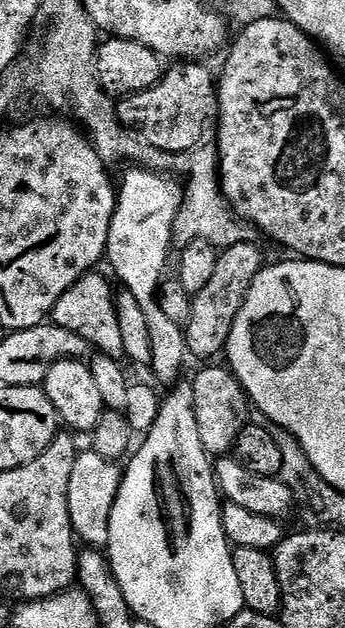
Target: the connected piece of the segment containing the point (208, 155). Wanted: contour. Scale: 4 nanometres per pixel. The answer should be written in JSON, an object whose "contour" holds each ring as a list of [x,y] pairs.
{"contour":[[[213,136],[178,154],[152,150],[150,158],[142,157],[138,165],[146,170],[169,173],[184,179],[181,207],[177,211],[176,221],[173,222],[171,242],[175,248],[181,249],[192,241],[204,240],[223,251],[232,245],[255,242],[259,238],[257,227],[234,218],[233,208],[221,191],[218,145]]]}

